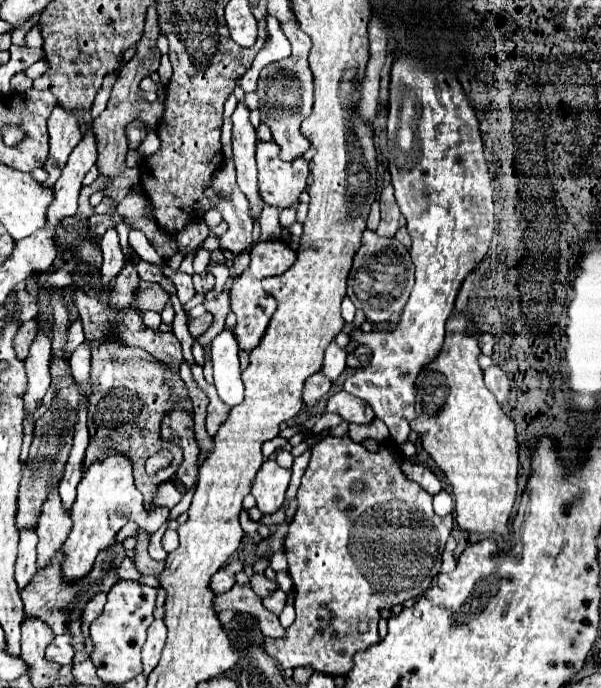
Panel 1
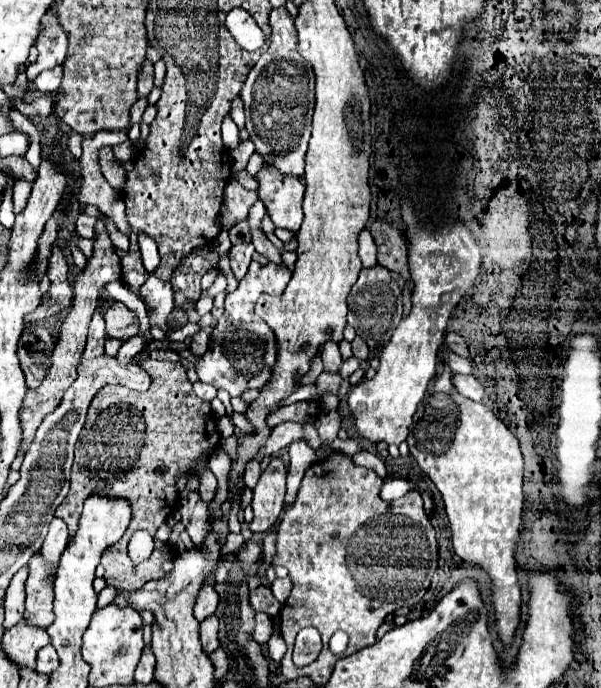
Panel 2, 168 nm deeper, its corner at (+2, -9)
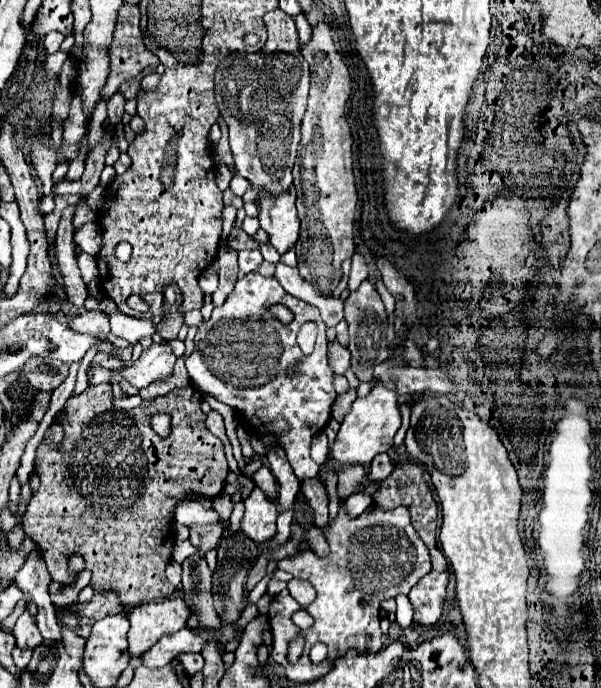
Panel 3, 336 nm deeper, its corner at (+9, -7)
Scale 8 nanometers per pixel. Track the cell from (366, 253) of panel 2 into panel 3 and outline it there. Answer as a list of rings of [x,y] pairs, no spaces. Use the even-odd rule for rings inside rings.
[[[355,253],[355,255],[353,255],[353,259],[351,259],[349,289],[351,289],[351,291],[355,291],[355,289],[361,285],[361,281],[363,281],[363,279],[367,279],[367,275],[369,275],[369,269],[367,269],[365,259],[363,259],[359,253]]]

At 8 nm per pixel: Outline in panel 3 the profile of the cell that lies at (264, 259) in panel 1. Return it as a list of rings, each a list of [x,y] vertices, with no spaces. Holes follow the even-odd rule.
[[[247,273],[235,283],[235,289],[225,299],[225,303],[213,309],[211,319],[199,325],[195,335],[195,351],[187,359],[185,367],[191,381],[201,387],[203,393],[213,395],[217,401],[227,403],[239,411],[253,431],[275,433],[279,437],[277,443],[285,449],[293,473],[299,481],[317,477],[319,465],[311,459],[309,445],[313,435],[319,433],[329,421],[331,405],[337,397],[333,389],[335,373],[327,361],[325,323],[321,321],[317,307],[287,295],[275,277]],[[273,303],[287,305],[295,313],[295,319],[289,325],[271,319],[267,315],[267,307]],[[307,321],[315,321],[319,325],[315,349],[311,355],[303,355],[295,339]],[[295,361],[301,361],[301,365],[295,369],[295,375],[285,377],[285,369]]]

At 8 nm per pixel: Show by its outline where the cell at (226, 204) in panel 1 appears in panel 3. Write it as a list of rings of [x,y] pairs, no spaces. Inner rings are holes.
[[[239,251],[239,253],[237,253],[239,275],[245,275],[245,273],[249,273],[249,271],[255,271],[261,261],[263,261],[261,251]]]

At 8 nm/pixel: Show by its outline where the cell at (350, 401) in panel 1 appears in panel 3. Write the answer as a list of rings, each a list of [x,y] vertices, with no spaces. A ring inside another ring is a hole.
[[[379,453],[379,455],[375,455],[375,459],[369,465],[367,479],[383,481],[383,479],[387,479],[391,475],[391,471],[393,471],[393,463],[391,463],[389,455],[387,453]]]

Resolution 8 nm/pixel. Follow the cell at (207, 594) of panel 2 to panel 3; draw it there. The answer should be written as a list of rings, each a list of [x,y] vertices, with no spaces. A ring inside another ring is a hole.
[[[167,597],[163,601],[133,607],[129,613],[129,653],[143,655],[163,635],[177,633],[181,627],[185,627],[189,617],[191,607],[187,607],[181,597]]]

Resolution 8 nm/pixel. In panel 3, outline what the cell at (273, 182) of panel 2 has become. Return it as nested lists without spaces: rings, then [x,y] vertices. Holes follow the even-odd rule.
[[[283,191],[283,195],[259,195],[259,221],[261,229],[269,233],[271,245],[285,253],[299,237],[299,217],[295,209],[295,193]]]

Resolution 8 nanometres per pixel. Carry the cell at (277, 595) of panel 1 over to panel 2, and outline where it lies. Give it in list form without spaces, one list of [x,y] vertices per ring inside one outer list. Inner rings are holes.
[[[256,613],[256,627],[250,635],[250,639],[254,639],[256,643],[264,645],[272,635],[272,619],[266,613]]]

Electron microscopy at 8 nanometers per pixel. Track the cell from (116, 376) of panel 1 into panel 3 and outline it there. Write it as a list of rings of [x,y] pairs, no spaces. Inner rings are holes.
[[[103,383],[85,389],[81,395],[69,397],[65,405],[65,437],[59,447],[39,447],[37,475],[41,487],[33,495],[23,517],[23,529],[31,539],[35,539],[35,543],[39,543],[51,579],[69,585],[73,579],[67,571],[67,559],[69,555],[79,553],[85,557],[87,569],[93,573],[93,589],[111,589],[129,607],[161,601],[173,595],[175,587],[165,577],[165,567],[173,553],[173,507],[185,499],[187,493],[203,495],[203,505],[211,507],[209,499],[223,491],[227,479],[223,443],[205,425],[207,415],[201,411],[201,397],[193,397],[191,389],[183,389],[183,393],[155,397],[125,411],[113,405],[111,383]],[[157,413],[171,415],[171,431],[167,437],[157,435],[151,427],[151,417]]]

